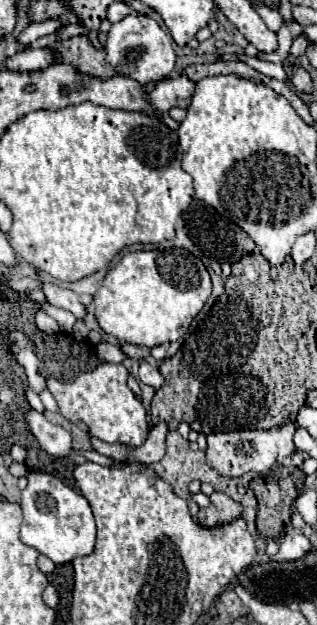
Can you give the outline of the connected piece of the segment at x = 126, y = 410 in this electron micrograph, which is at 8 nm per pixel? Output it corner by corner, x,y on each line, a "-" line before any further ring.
98,364
90,372
82,372
72,382
60,382
50,378
48,390
56,398
60,406
60,414
68,418
70,422
86,422
88,432
92,438
104,440
104,442
120,442
128,446
140,446
144,444
148,436
148,424
146,424
146,410
142,402
132,394
132,390
126,386
128,370
122,364

